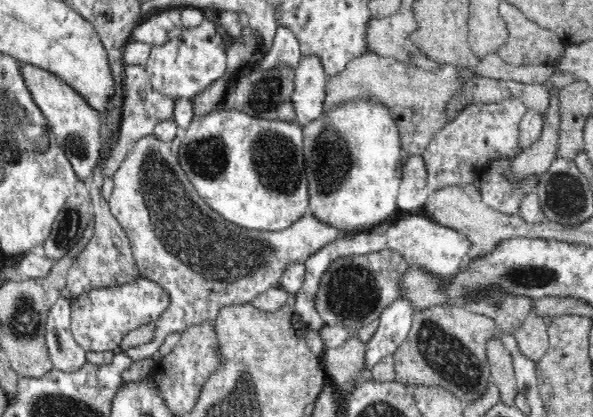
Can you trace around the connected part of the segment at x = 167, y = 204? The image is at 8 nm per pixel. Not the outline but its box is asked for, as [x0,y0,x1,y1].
[106,134,364,362]

